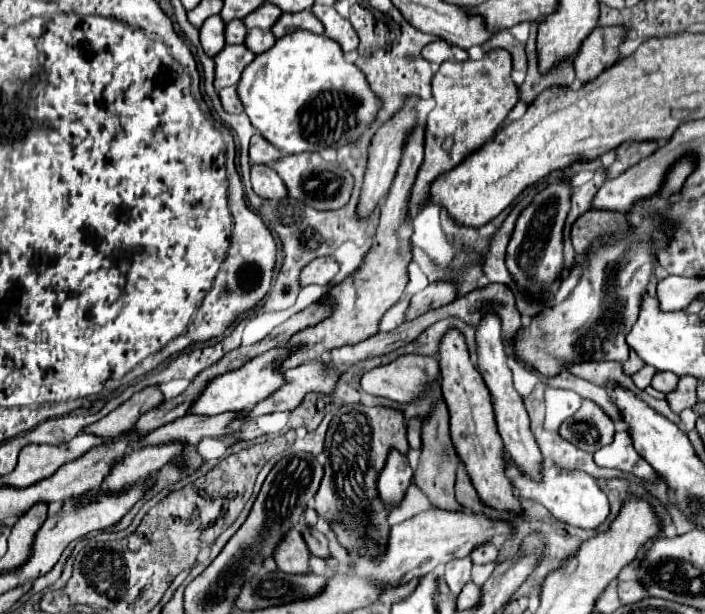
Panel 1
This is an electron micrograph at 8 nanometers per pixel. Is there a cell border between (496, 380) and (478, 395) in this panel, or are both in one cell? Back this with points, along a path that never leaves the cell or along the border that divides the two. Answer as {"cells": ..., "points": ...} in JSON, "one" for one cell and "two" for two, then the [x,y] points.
{"cells":"two","points":[[474,358],[477,370],[481,373],[492,399]]}

